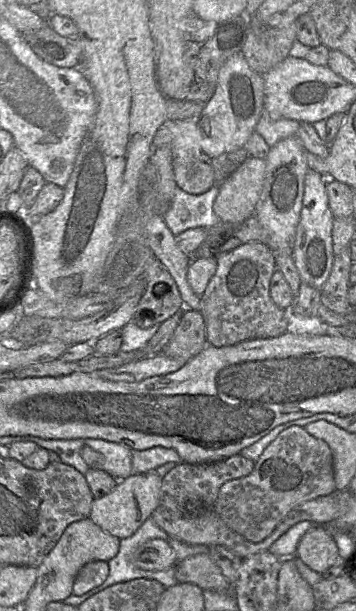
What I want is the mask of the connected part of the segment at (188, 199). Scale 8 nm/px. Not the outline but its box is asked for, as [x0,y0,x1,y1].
[162,185,221,236]

